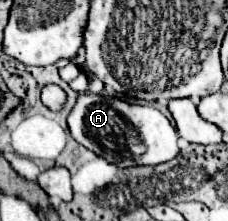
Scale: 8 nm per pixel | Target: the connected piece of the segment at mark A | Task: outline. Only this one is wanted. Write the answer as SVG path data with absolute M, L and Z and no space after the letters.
M83 94L77 98L77 104L69 114L67 124L71 136L79 144L83 144L85 148L119 168L157 166L161 162L173 160L179 154L179 136L175 126L151 106L129 104L119 98Z

